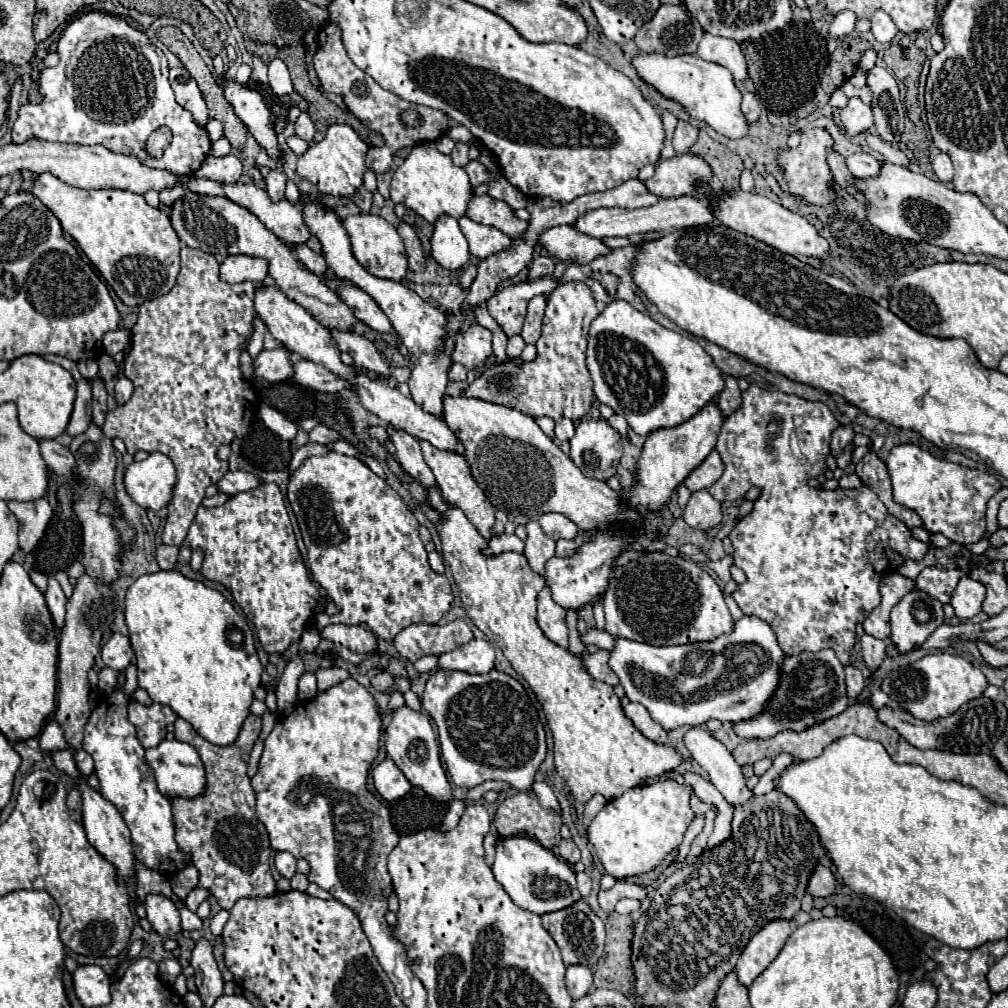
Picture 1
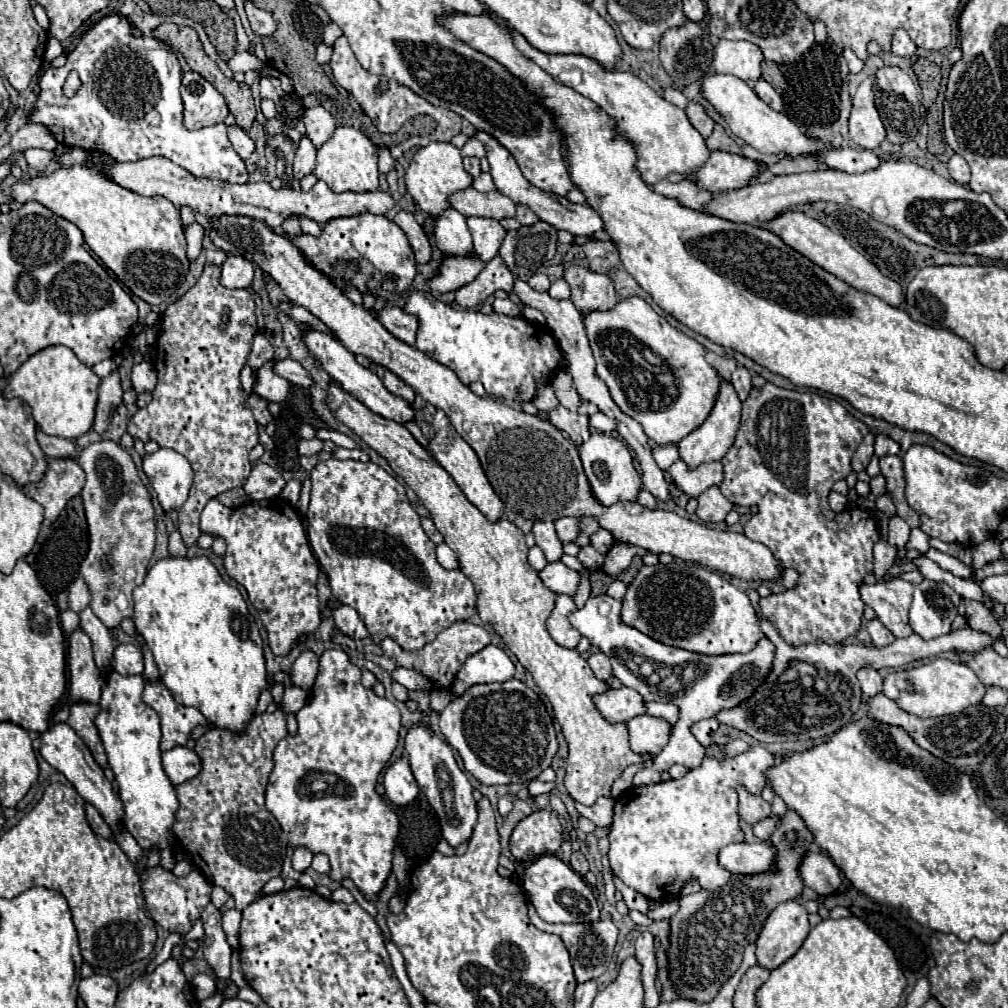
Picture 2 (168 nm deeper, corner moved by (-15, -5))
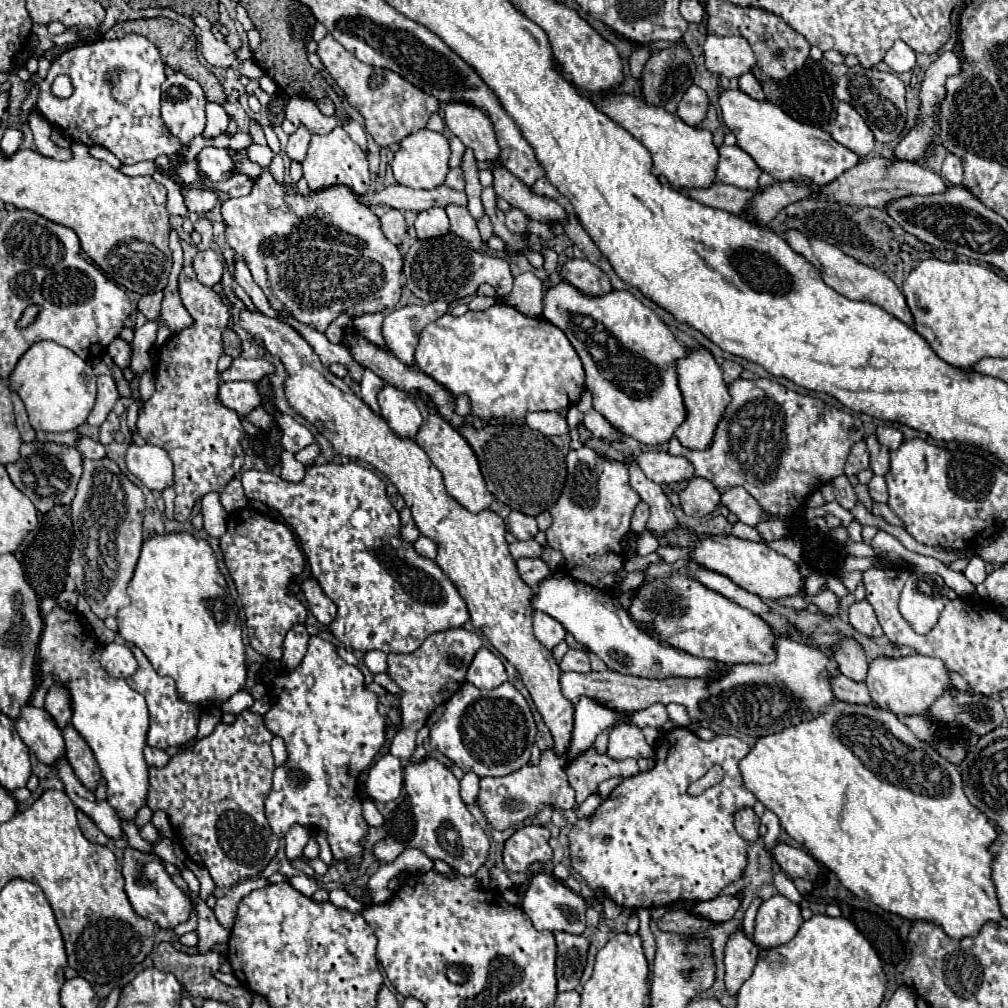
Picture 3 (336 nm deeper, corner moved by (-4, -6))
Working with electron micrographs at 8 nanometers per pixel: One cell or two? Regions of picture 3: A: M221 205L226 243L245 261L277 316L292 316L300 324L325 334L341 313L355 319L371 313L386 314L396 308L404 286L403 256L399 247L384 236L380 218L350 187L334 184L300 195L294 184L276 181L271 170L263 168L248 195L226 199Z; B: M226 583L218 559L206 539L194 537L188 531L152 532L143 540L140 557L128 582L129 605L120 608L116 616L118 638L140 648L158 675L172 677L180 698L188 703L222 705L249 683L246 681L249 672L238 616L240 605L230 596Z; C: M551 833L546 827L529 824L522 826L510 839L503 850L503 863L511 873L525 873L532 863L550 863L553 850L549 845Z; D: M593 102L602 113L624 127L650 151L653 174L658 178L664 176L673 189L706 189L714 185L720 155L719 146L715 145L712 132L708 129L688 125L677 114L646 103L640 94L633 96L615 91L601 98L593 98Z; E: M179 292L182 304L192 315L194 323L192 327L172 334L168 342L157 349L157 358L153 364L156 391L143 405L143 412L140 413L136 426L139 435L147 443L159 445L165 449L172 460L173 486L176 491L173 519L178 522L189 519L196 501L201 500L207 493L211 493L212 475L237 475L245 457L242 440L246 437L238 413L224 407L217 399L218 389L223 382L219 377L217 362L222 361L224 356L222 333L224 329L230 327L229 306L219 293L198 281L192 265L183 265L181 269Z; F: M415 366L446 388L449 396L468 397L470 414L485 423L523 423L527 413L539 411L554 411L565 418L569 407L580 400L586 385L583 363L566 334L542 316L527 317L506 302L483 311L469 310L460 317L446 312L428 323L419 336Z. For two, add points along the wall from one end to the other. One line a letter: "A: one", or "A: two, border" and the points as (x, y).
A: one
B: one
C: one
D: one
E: one
F: one

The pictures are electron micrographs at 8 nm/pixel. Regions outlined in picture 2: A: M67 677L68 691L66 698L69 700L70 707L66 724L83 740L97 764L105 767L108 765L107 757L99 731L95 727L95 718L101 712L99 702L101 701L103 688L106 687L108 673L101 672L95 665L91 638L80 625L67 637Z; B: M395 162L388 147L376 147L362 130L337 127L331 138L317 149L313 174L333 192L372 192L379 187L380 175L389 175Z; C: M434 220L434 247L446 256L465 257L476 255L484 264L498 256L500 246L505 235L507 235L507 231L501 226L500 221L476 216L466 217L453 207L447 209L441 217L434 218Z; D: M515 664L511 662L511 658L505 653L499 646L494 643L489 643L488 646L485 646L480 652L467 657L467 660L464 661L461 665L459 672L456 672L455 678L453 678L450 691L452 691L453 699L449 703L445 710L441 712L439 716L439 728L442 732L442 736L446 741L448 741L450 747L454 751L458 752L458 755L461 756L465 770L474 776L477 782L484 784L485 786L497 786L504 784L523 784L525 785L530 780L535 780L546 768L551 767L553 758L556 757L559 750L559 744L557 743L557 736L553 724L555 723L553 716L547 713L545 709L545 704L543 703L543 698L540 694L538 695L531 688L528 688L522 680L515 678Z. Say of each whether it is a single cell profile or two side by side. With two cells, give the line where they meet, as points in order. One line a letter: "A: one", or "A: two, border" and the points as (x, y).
A: two, border (69, 702), (77, 700), (98, 703)
B: two, border (378, 147), (377, 171), (380, 174)
C: two, border (466, 217), (466, 225), (471, 234), (474, 254)
D: two, border (514, 677), (504, 681), (475, 683), (467, 687), (459, 695), (453, 697)

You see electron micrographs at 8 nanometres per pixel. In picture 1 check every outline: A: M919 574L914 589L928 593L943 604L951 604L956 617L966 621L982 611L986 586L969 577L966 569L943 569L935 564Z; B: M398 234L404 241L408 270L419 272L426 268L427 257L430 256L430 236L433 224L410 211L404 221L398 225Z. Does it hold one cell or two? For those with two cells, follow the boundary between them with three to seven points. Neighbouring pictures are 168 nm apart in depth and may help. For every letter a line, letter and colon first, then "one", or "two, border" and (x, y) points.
A: two, border (966, 573), (952, 591), (950, 603)
B: two, border (406, 220), (419, 239), (426, 258)

